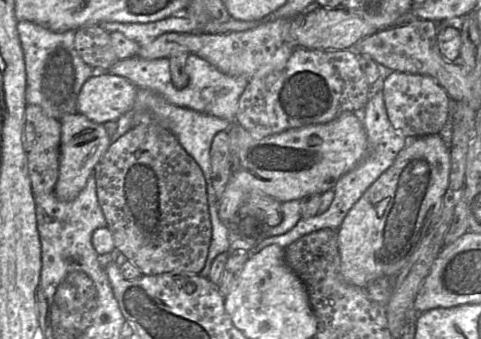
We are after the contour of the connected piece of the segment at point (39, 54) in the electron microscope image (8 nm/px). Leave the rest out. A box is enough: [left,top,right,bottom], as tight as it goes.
[17,21,95,120]

